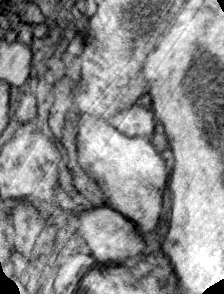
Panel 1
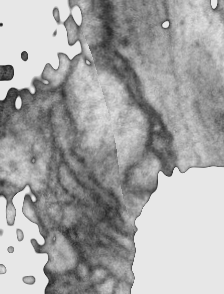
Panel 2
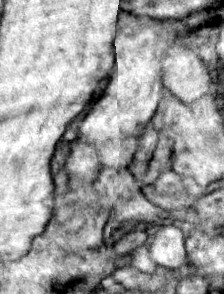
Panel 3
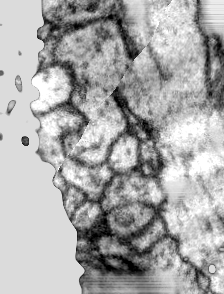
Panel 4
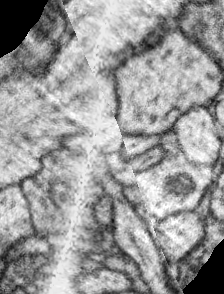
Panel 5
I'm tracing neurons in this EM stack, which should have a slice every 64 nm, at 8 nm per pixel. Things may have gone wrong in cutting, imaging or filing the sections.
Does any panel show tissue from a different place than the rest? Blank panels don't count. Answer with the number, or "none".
none

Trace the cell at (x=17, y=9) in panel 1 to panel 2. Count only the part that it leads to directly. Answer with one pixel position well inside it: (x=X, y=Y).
(x=104, y=289)

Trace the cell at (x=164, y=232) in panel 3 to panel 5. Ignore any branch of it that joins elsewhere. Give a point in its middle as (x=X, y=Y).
(x=108, y=281)

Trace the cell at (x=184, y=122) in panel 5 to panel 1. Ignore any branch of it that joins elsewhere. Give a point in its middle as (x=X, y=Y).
(x=112, y=237)

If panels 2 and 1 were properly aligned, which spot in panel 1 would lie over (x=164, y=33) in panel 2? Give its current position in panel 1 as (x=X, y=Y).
(x=211, y=231)

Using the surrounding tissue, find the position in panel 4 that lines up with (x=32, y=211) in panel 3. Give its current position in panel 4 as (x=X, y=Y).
(x=175, y=206)

